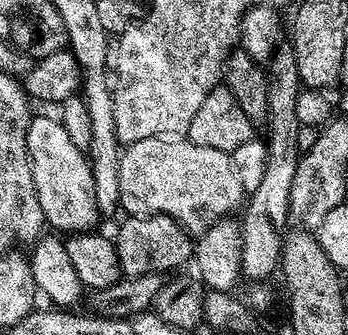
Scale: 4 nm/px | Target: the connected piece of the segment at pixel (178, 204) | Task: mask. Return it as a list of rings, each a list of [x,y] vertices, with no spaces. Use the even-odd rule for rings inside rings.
[[[145,137],[136,143],[126,145],[121,150],[120,199],[118,204],[123,214],[131,217],[155,217],[164,215],[177,221],[187,233],[201,235],[207,233],[218,221],[229,218],[244,205],[244,190],[240,175],[236,175],[231,154],[216,151],[212,147],[200,147],[189,139],[169,137]]]

